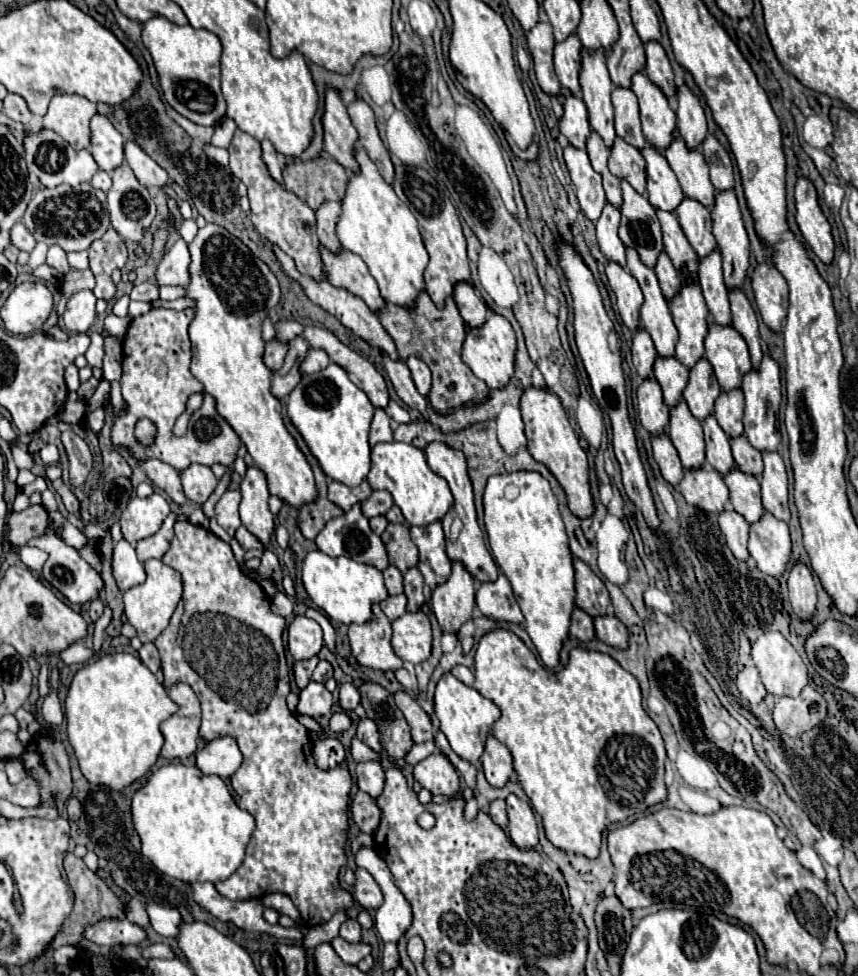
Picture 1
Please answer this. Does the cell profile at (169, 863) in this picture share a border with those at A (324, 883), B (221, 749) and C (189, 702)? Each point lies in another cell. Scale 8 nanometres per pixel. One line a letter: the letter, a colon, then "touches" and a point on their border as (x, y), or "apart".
A: touches (247, 843)
B: touches (206, 774)
C: touches (177, 760)

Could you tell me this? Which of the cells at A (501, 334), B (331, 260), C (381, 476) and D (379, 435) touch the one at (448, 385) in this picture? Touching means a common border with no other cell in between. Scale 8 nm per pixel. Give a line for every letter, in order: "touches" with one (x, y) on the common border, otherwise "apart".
A: touches (467, 364)
B: touches (382, 308)
C: apart
D: apart

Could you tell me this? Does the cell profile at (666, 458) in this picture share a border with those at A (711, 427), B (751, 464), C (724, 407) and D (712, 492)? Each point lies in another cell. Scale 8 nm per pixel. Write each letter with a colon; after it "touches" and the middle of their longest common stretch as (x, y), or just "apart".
A: apart
B: apart
C: apart
D: touches (681, 479)

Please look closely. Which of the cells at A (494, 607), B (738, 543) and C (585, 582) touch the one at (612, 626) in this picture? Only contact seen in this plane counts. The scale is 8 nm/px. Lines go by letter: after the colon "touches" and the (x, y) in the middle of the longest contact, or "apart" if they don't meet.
A: apart
B: apart
C: touches (602, 614)

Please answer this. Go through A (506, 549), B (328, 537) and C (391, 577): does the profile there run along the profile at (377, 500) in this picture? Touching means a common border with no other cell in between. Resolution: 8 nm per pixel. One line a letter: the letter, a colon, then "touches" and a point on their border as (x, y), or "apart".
A: apart
B: touches (362, 512)
C: apart

